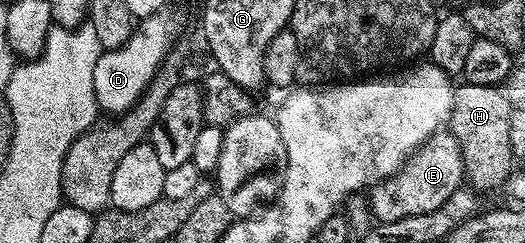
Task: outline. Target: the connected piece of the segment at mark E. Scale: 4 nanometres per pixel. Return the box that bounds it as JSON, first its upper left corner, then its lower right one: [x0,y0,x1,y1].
[370,131,463,223]

